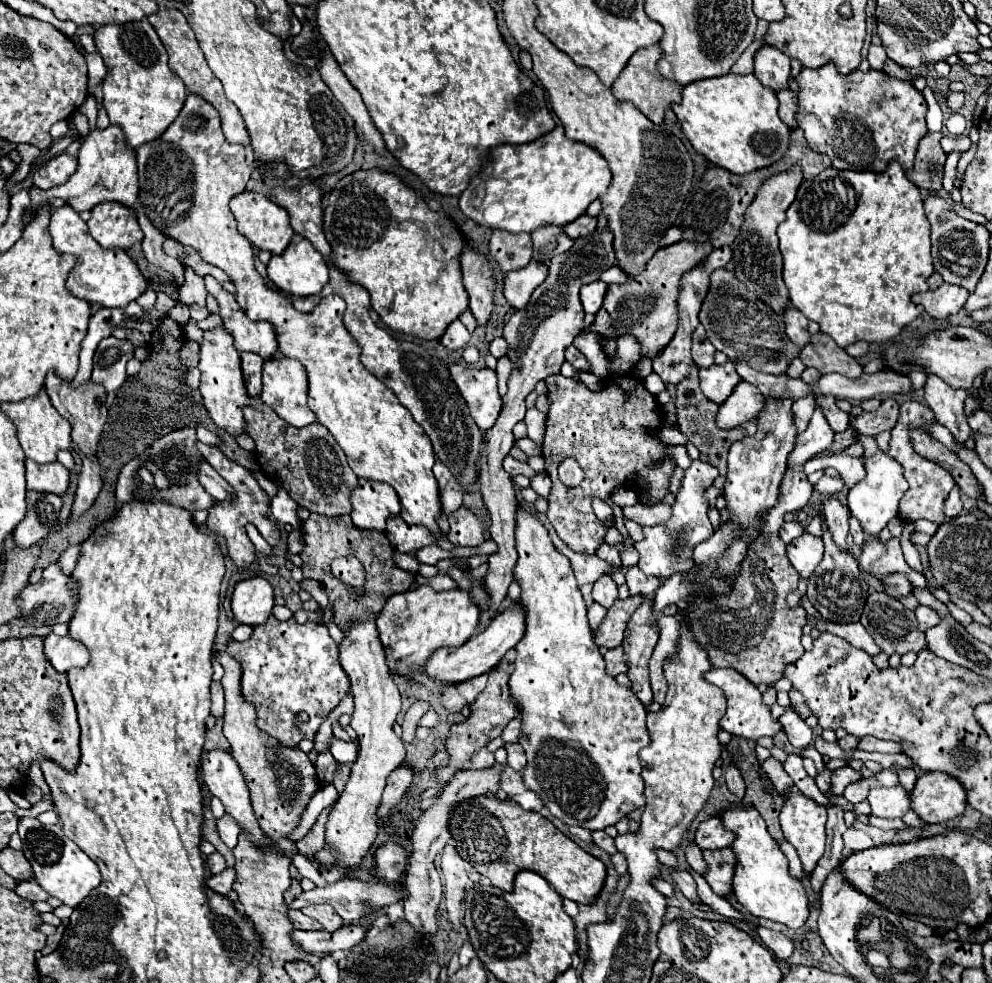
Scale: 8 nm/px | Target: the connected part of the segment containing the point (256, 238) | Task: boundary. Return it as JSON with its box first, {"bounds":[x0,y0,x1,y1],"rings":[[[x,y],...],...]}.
{"bounds":[230,192,294,254],"rings":[[[242,192],[230,200],[230,210],[238,222],[238,232],[250,240],[250,244],[258,250],[268,250],[270,254],[282,254],[292,240],[294,230],[290,228],[288,212],[274,204],[270,198],[258,192]]]}

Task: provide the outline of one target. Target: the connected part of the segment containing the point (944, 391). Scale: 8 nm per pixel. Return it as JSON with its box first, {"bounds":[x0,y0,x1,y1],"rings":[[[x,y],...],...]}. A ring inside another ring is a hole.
{"bounds":[924,376,972,444],"rings":[[[928,376],[928,382],[924,386],[924,400],[926,406],[934,412],[936,422],[946,426],[958,440],[958,444],[964,444],[970,438],[972,430],[964,414],[964,400],[966,400],[964,390],[950,388],[938,376]]]}

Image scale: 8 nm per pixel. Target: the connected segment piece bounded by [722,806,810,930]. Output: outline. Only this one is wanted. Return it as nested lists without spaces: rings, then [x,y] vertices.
[[[734,806],[724,810],[722,822],[736,834],[732,850],[736,854],[734,894],[736,900],[756,918],[768,918],[780,922],[792,930],[798,930],[808,920],[808,894],[798,878],[788,874],[788,858],[778,848],[776,840],[766,830],[762,816],[754,808]]]

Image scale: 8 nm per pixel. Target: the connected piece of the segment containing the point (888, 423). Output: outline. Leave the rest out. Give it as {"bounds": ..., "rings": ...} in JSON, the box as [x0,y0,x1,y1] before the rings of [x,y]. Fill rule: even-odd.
{"bounds":[850,398,898,438],"rings":[[[890,398],[890,400],[884,400],[878,410],[862,412],[850,426],[854,426],[854,430],[860,436],[876,438],[880,432],[892,430],[896,420],[898,420],[898,404]]]}

